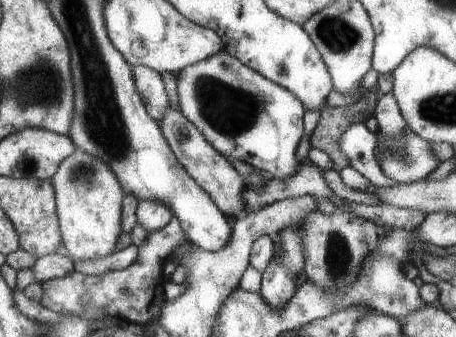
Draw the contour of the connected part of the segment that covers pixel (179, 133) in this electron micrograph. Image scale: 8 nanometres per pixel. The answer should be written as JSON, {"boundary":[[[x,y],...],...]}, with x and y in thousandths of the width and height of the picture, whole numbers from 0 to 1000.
{"boundary":[[[371,318],[349,356],[351,383],[368,412],[371,433],[386,454],[395,484],[414,507],[436,552],[471,593],[476,617],[502,647],[537,638],[531,576],[539,555],[539,528],[511,496],[504,475],[450,412],[450,401],[393,323]]]}

